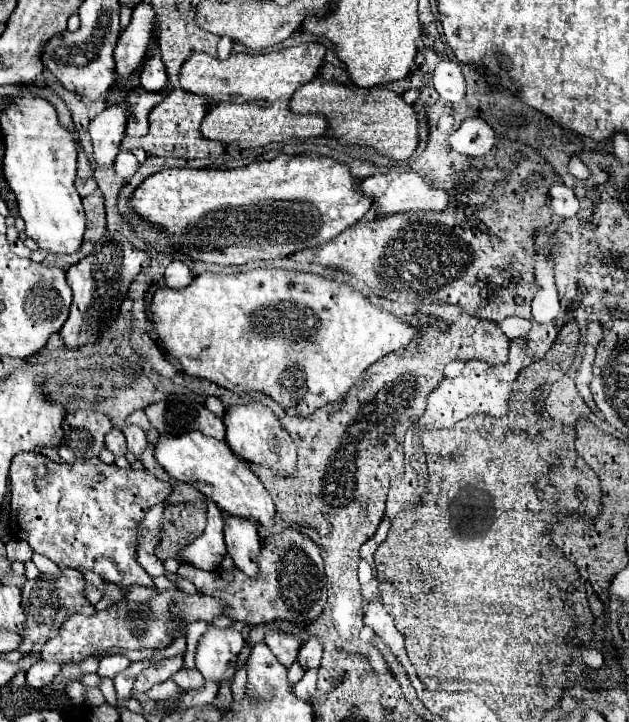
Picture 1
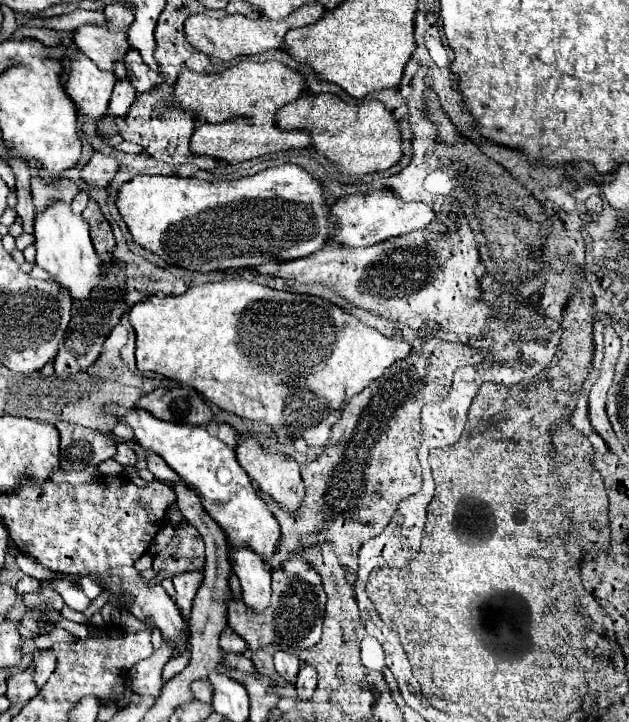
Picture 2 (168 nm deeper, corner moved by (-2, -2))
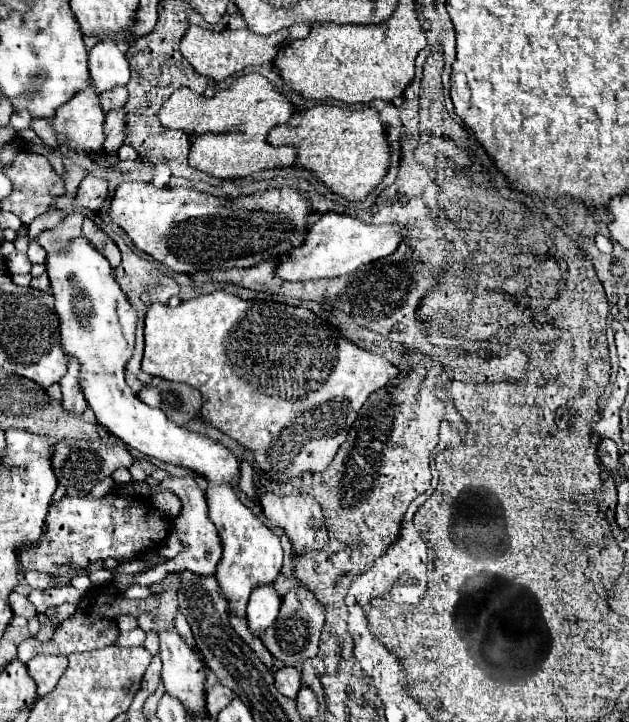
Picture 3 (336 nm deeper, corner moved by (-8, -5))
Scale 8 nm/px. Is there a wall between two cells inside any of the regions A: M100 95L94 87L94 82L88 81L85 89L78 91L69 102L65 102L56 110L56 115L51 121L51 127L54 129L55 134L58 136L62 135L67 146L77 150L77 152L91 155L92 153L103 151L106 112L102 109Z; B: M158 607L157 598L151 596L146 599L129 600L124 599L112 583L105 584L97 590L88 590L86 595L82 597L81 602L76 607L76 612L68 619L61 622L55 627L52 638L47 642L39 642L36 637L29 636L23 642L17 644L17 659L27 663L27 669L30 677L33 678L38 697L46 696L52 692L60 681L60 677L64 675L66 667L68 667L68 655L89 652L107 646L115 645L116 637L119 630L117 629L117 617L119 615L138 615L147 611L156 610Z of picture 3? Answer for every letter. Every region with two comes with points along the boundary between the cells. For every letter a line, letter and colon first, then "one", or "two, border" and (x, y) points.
A: one
B: two, border (67, 657), (63, 653), (39, 654), (34, 655), (26, 662)

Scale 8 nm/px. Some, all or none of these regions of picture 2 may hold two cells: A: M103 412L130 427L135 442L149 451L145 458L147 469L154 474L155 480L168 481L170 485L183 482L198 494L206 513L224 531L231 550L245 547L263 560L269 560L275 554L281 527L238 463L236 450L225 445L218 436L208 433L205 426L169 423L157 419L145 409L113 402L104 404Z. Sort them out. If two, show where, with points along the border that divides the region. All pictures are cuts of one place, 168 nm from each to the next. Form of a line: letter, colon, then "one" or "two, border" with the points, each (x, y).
A: two, border (149, 452), (155, 452), (183, 481)

